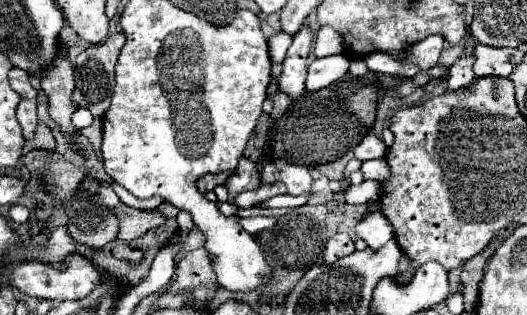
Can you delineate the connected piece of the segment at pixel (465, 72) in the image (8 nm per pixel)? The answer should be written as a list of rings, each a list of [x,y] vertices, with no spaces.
[[[474,51],[464,55],[464,57],[460,57],[448,69],[448,73],[450,73],[450,77],[448,77],[448,89],[450,91],[458,91],[458,89],[462,89],[462,87],[466,87],[466,85],[470,85],[474,81],[474,69],[472,69],[472,65],[474,65]]]

